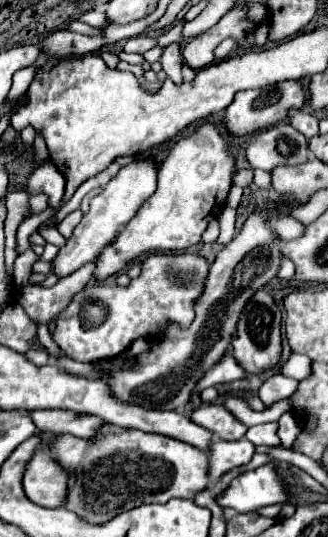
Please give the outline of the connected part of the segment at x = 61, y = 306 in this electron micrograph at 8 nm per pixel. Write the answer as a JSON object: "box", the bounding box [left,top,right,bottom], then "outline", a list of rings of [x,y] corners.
{"box":[16,261,94,325],"outline":[[[94,261],[92,265],[78,269],[70,277],[60,279],[50,289],[38,287],[38,285],[26,285],[18,291],[16,301],[24,307],[30,319],[34,319],[36,323],[48,325],[58,317],[58,313],[62,313],[68,307],[68,301],[72,301],[72,295],[82,291],[82,287],[90,283],[92,269],[94,269]]]}

